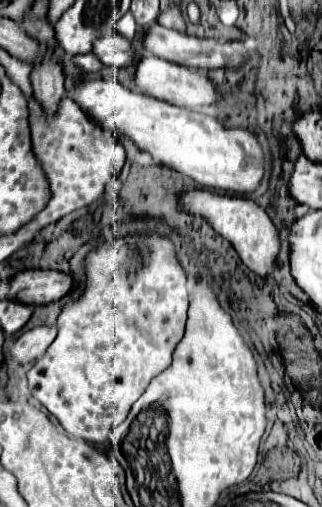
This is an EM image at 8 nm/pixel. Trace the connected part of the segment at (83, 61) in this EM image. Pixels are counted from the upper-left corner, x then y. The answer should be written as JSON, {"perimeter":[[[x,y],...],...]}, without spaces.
{"perimeter":[[[86,54],[86,56],[70,56],[70,60],[74,60],[74,64],[78,64],[78,68],[82,68],[84,72],[96,72],[96,70],[100,70],[100,68],[104,66],[94,54]]]}

